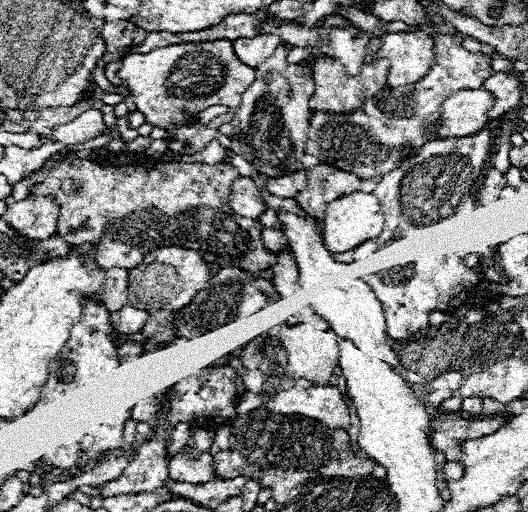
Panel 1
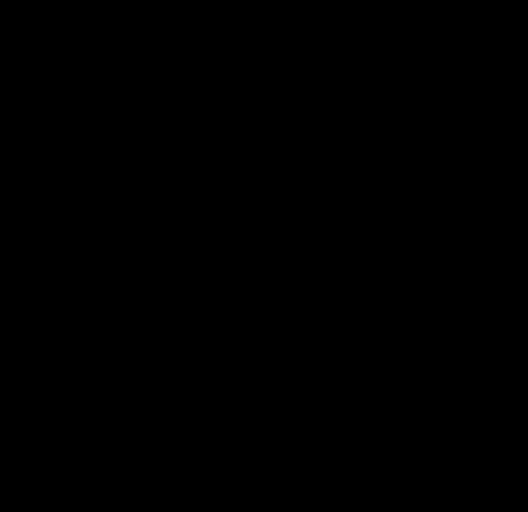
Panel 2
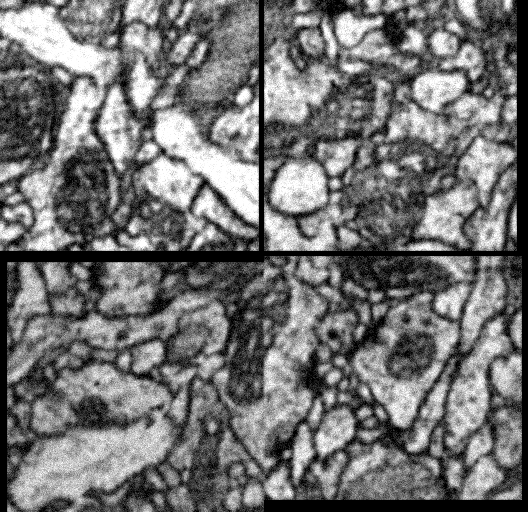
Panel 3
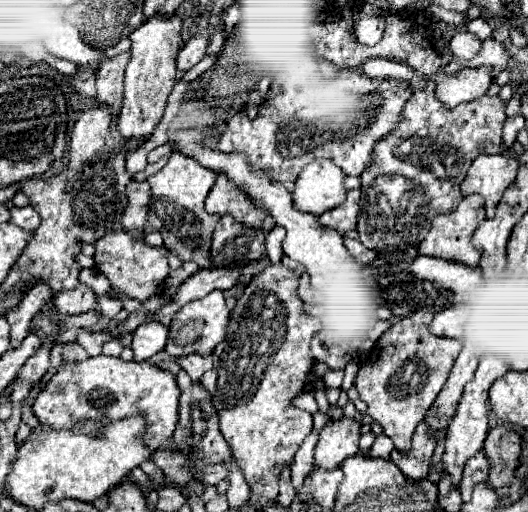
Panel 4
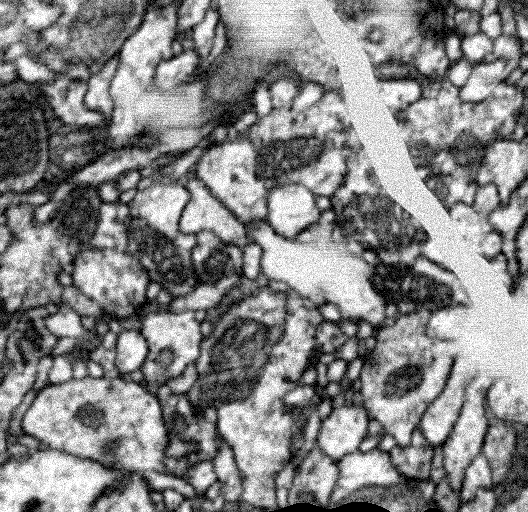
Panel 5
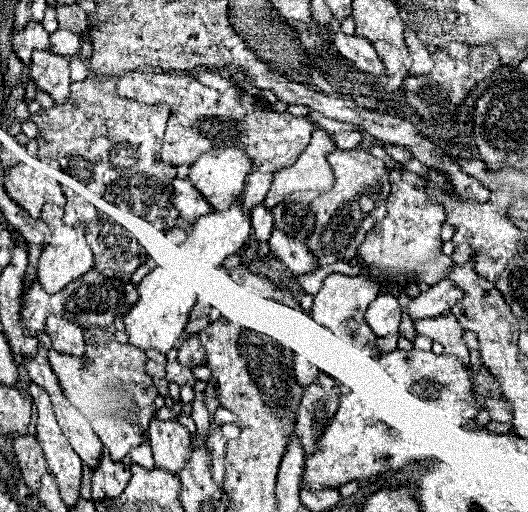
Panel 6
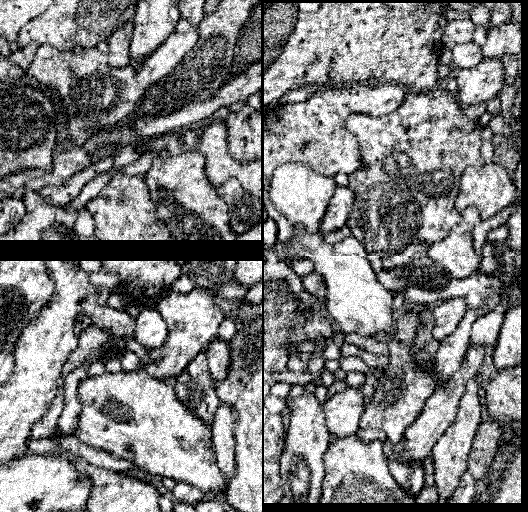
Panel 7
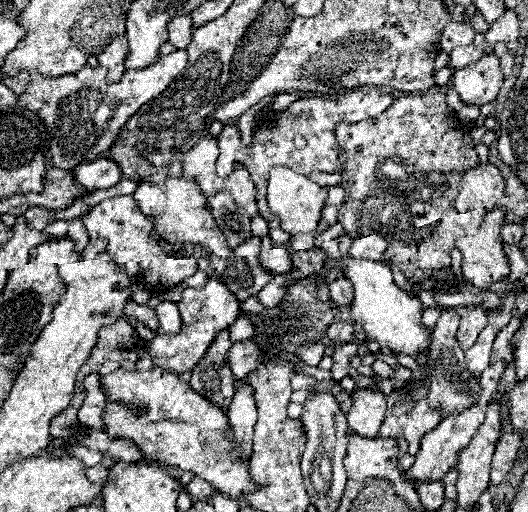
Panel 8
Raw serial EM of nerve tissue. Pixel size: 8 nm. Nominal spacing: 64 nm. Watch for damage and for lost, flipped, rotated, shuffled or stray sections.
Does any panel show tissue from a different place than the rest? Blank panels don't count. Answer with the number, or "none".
none

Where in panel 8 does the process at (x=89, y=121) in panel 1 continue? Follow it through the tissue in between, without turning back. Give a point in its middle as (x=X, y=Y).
(x=367, y=414)

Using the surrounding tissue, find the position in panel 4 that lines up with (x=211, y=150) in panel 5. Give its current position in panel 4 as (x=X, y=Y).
(x=232, y=132)

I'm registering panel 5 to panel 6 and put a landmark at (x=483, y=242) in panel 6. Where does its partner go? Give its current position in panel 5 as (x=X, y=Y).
(x=32, y=273)

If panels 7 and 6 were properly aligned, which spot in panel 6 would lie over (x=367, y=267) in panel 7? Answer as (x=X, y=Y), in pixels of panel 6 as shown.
(x=145, y=286)

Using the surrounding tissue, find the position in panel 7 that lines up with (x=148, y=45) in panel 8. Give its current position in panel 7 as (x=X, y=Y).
(x=157, y=26)

